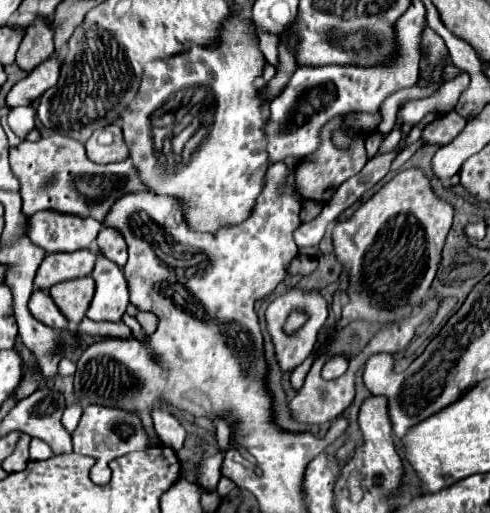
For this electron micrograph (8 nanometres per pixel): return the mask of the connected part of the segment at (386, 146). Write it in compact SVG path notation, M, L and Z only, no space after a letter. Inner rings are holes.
M397 117L394 128L388 137L381 143L376 155L390 152L398 145L402 137L402 132L400 131L402 125L402 120Z

